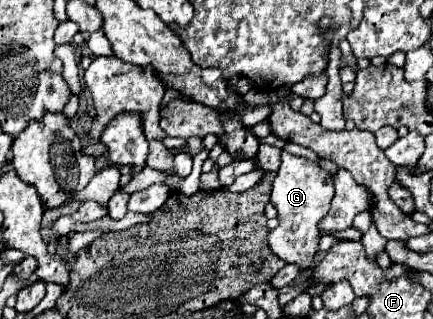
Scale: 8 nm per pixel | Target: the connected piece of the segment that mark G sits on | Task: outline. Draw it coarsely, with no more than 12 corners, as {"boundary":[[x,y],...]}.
{"boundary":[[283,151],[269,247],[311,267],[333,189],[327,171]]}

